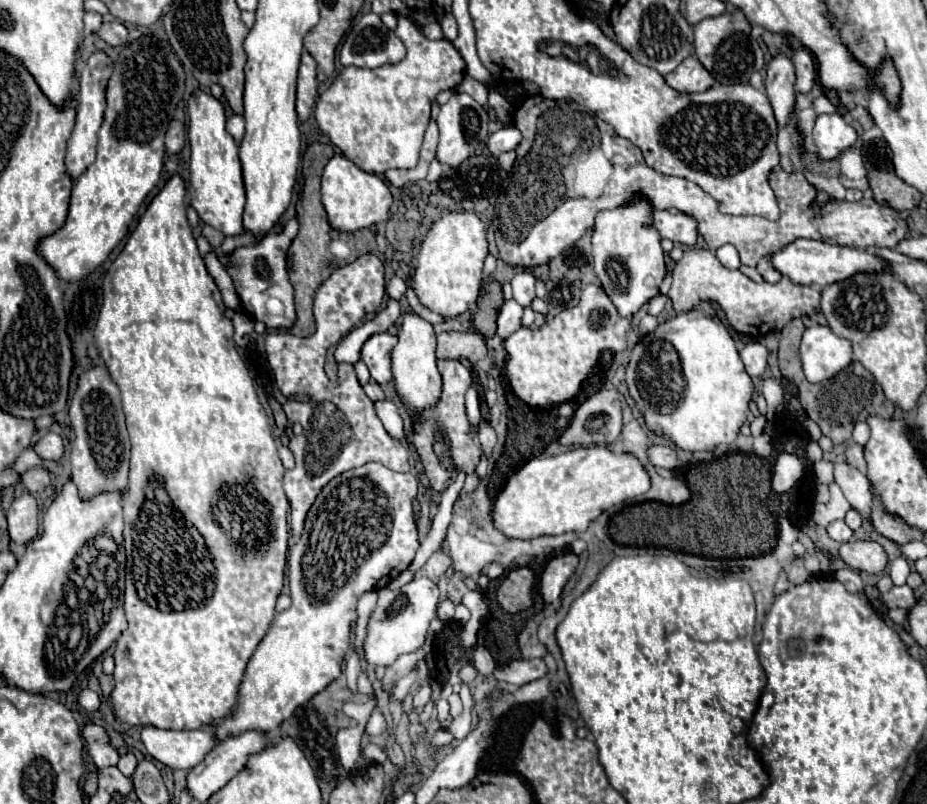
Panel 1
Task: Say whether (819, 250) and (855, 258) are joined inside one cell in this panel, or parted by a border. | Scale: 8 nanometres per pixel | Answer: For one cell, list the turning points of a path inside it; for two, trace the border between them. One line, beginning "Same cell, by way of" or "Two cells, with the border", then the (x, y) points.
Same cell, by way of (844, 263)

